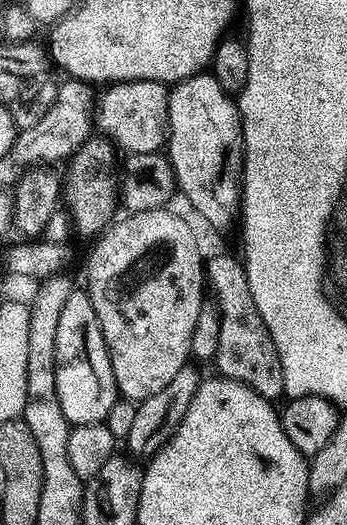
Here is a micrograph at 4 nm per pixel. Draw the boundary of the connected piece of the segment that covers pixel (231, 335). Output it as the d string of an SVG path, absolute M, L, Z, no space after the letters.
M220 256L216 264L220 267L216 272L216 284L220 287L220 329L214 367L221 377L250 386L267 400L279 401L284 396L282 362L270 338L270 330L266 330L266 322L262 322L262 314L258 314L254 294L250 294L248 269L232 256Z

